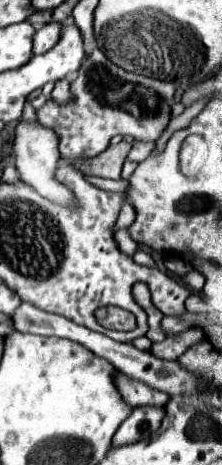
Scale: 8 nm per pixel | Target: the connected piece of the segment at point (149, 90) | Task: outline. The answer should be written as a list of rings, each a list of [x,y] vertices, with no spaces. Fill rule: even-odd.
[[[94,48],[92,54],[88,54],[88,58],[82,62],[76,82],[70,84],[70,92],[70,102],[58,104],[50,98],[42,108],[36,110],[38,122],[54,128],[60,134],[60,158],[66,162],[98,156],[108,148],[116,134],[130,134],[136,140],[156,142],[170,122],[174,84],[116,68],[116,64],[112,64],[98,48]]]

